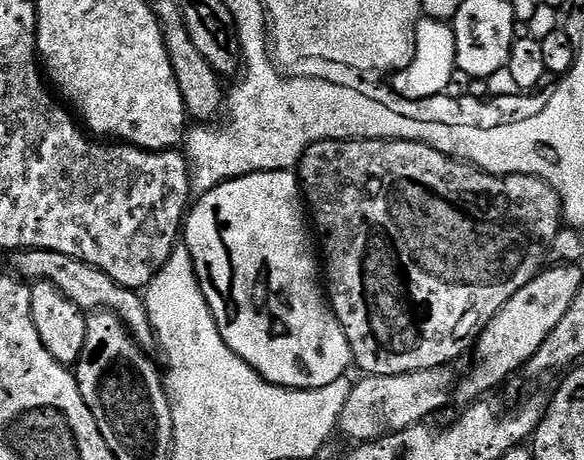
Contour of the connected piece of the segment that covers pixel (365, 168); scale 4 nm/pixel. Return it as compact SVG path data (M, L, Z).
M352 138L349 142L342 142L341 140L318 142L310 146L306 154L303 155L301 163L302 170L301 186L305 191L305 202L309 207L310 213L311 210L315 213L315 222L319 225L320 232L323 233L323 246L321 242L321 250L322 253L323 250L327 253L327 286L325 282L325 290L329 295L331 309L335 311L335 321L338 329L347 337L347 345L350 355L353 357L354 365L356 362L363 369L362 373L367 376L372 374L376 374L377 376L397 376L398 374L412 374L418 370L438 370L451 364L447 362L453 361L454 358L461 357L467 349L468 353L476 345L477 339L482 334L483 329L491 323L493 316L497 316L497 312L501 312L501 308L505 308L505 304L509 304L509 300L513 296L517 296L517 292L521 292L521 288L525 288L525 284L529 284L529 280L536 278L540 270L544 269L554 238L557 236L559 230L562 230L565 226L563 201L559 199L558 192L545 180L534 178L533 176L525 176L524 174L505 174L502 176L498 174L486 174L478 166L447 157L446 154L441 153L440 150L434 150L426 142L404 142L402 140L388 140L386 138Z

